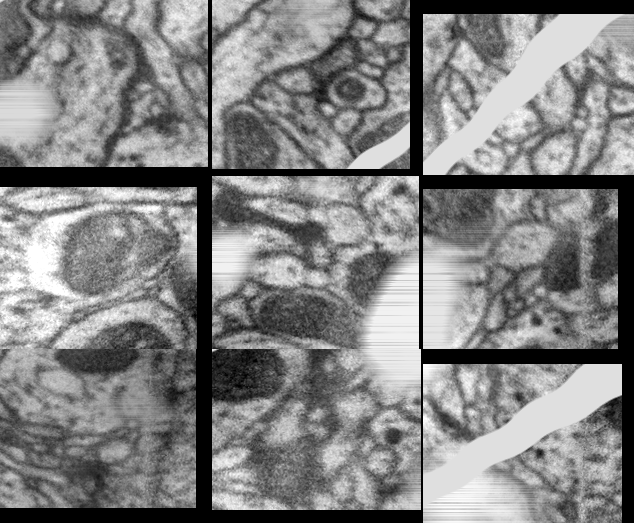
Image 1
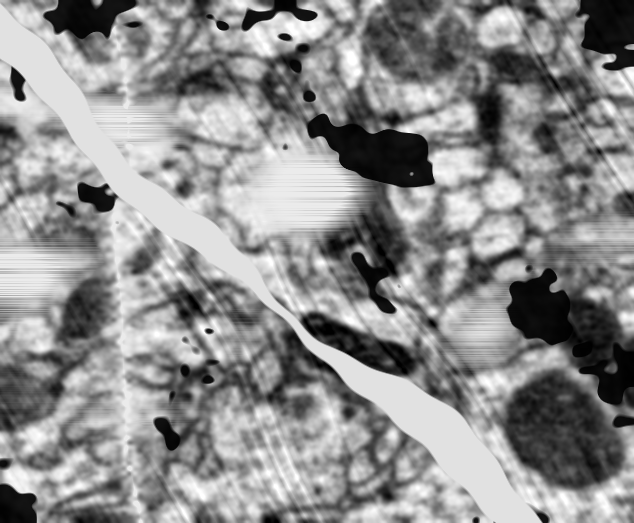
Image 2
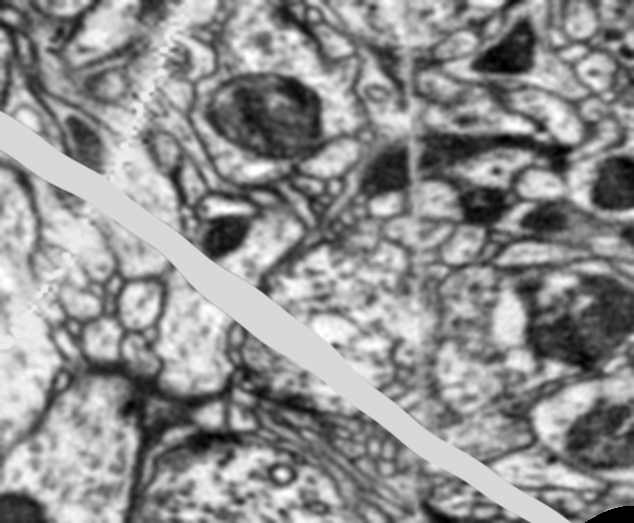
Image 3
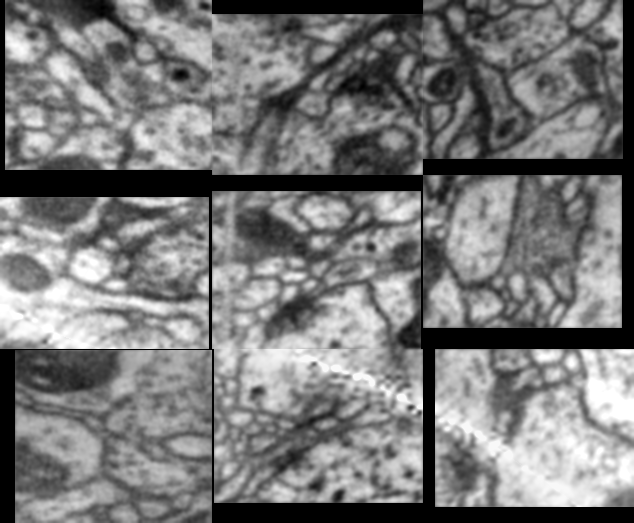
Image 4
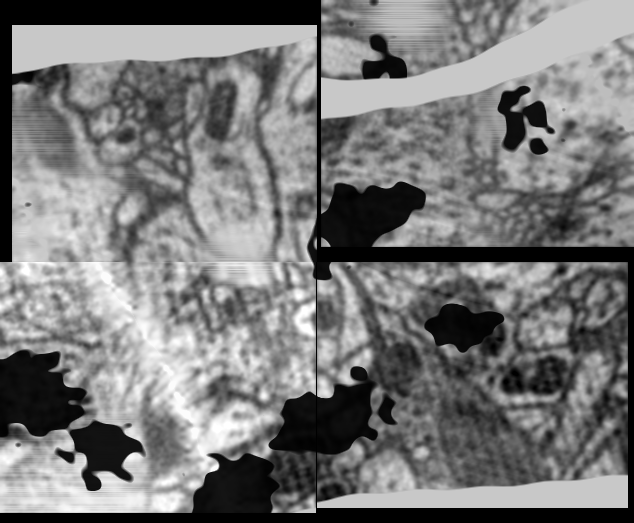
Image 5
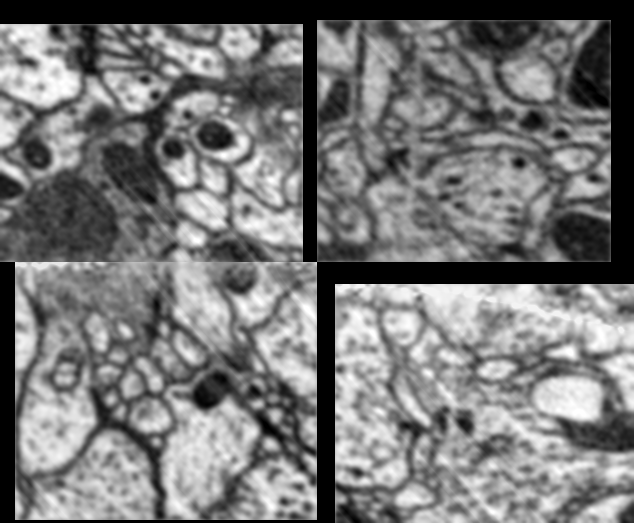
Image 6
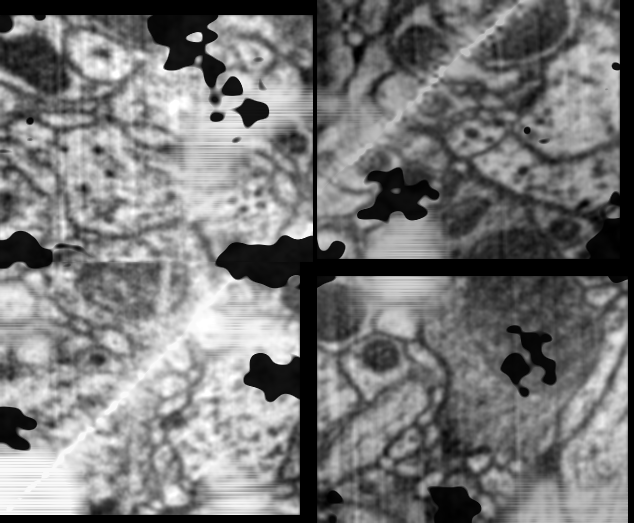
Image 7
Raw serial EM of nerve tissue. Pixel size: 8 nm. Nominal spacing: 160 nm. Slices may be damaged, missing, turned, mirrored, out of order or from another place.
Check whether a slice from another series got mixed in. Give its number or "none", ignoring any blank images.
2

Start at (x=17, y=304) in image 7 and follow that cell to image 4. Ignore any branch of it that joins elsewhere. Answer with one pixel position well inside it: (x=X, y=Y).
(x=87, y=266)

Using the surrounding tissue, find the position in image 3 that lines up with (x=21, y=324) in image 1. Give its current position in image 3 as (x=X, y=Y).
(x=498, y=398)

